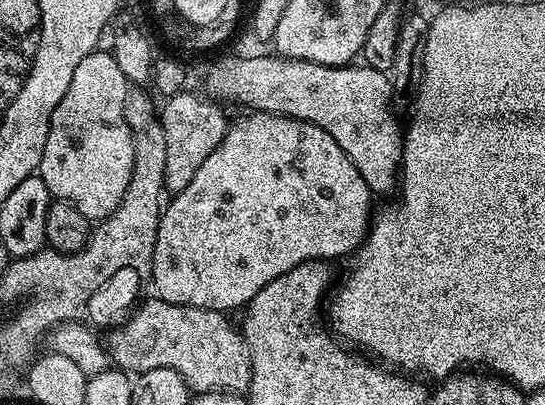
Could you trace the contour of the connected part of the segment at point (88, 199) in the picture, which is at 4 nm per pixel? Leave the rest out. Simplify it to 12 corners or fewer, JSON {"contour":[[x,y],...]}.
{"contour":[[95,50],[38,163],[54,200],[113,214],[134,165],[128,81]]}

